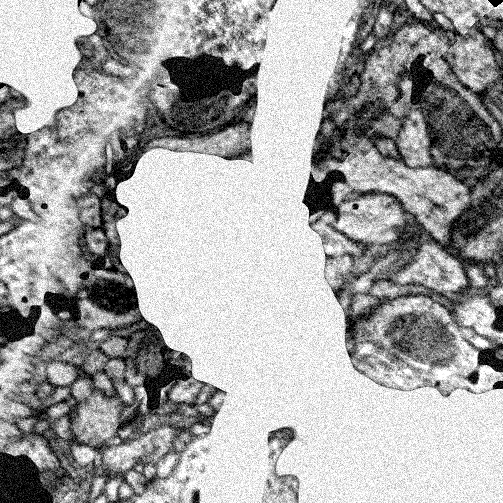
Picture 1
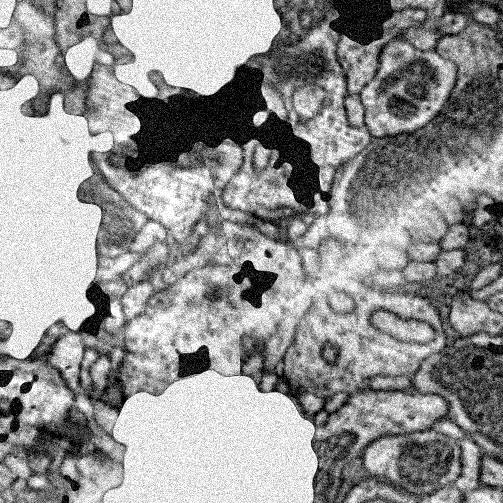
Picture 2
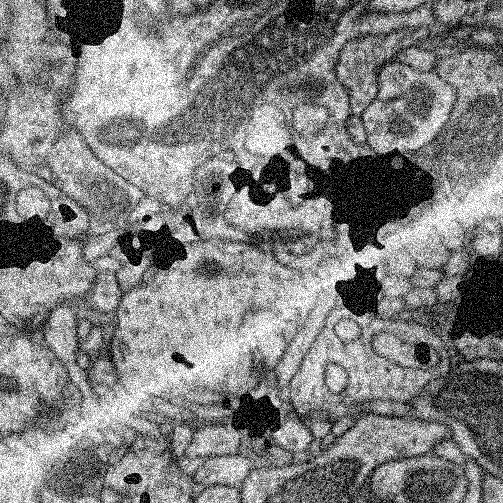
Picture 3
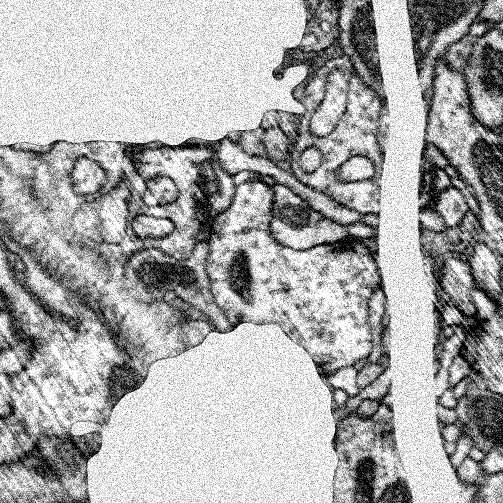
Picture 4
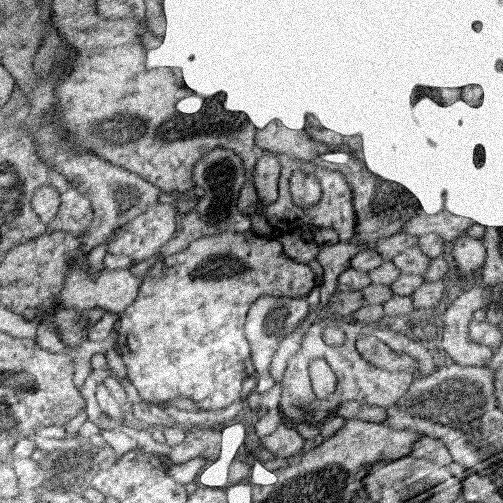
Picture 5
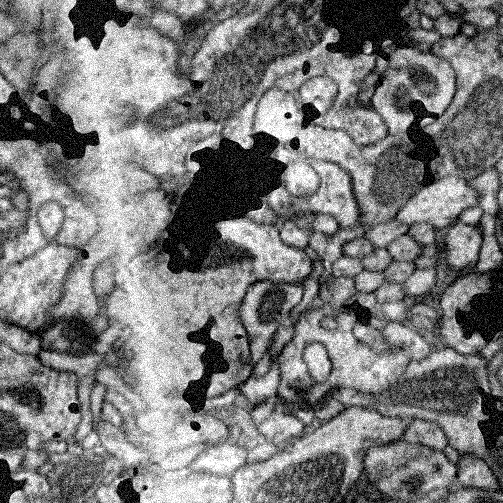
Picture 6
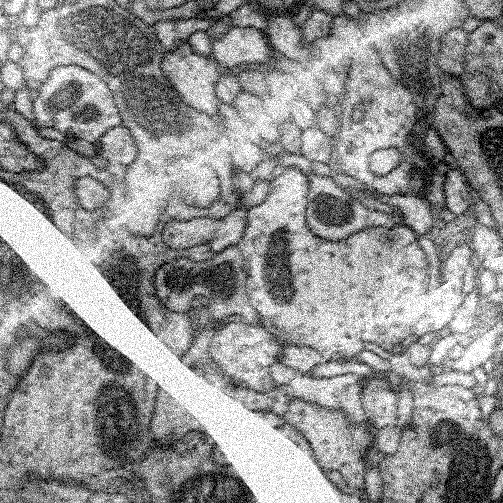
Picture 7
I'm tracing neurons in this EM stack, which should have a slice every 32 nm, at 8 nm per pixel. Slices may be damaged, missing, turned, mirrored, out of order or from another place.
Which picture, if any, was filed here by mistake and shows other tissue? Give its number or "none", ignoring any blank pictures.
1

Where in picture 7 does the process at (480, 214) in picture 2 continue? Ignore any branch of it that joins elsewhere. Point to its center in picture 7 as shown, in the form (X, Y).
(242, 47)

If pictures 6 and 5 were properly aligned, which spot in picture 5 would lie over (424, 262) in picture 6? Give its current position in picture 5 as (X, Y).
(427, 275)

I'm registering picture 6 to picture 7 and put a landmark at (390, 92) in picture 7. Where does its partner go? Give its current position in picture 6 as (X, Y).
(384, 367)

